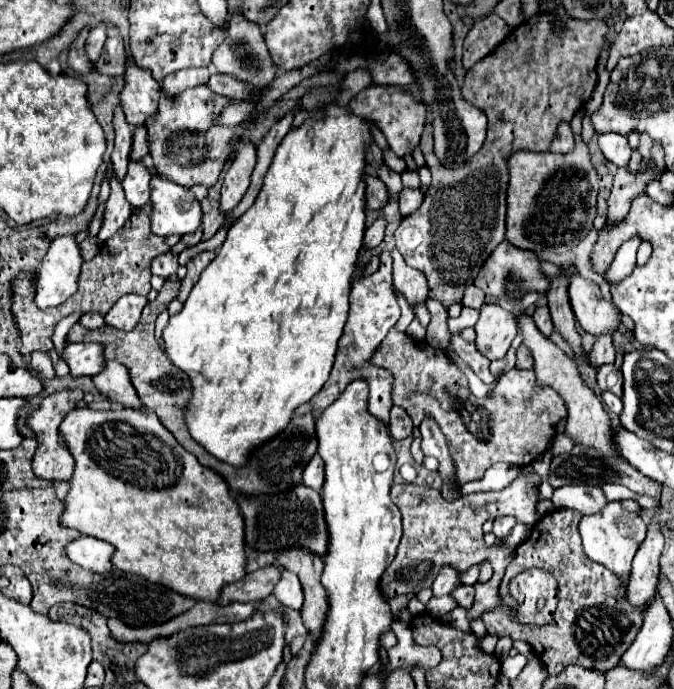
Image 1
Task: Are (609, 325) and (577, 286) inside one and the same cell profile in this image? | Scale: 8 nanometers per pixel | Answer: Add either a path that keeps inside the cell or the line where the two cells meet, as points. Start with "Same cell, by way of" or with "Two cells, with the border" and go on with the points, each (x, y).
Same cell, by way of (595, 319), (589, 310)

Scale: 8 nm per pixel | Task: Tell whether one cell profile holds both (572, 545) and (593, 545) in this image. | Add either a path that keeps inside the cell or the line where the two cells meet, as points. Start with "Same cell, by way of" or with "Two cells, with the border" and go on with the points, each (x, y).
Two cells, with the border (583, 516), (579, 529), (586, 556), (590, 560), (602, 564), (610, 572), (613, 572), (613, 575), (620, 579), (621, 587), (624, 589)

